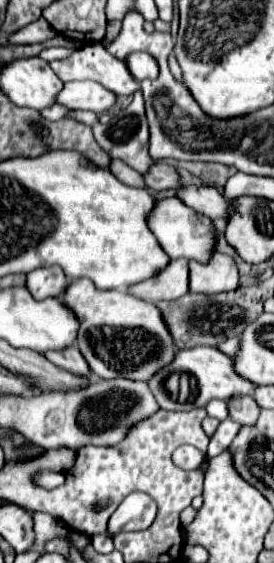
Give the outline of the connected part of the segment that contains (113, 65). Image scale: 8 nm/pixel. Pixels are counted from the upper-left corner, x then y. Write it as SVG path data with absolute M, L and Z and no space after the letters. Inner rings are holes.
M87 43L69 57L51 61L49 67L63 83L85 79L97 81L115 95L133 95L139 89L139 83L131 77L125 61L107 53L101 43Z

